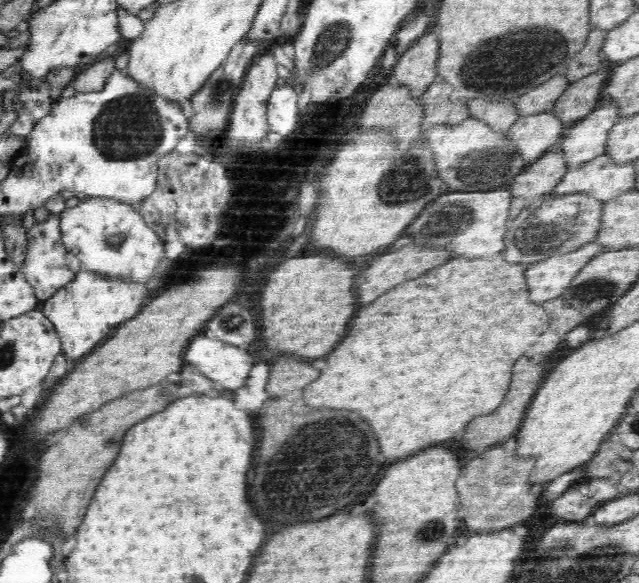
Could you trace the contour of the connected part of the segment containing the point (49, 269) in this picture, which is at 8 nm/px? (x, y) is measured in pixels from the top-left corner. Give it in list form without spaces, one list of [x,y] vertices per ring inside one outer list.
[[[53,214],[43,222],[36,222],[27,231],[26,259],[19,270],[34,289],[36,297],[44,302],[50,299],[60,287],[70,283],[74,276],[83,269],[81,261],[62,245],[59,215]]]

